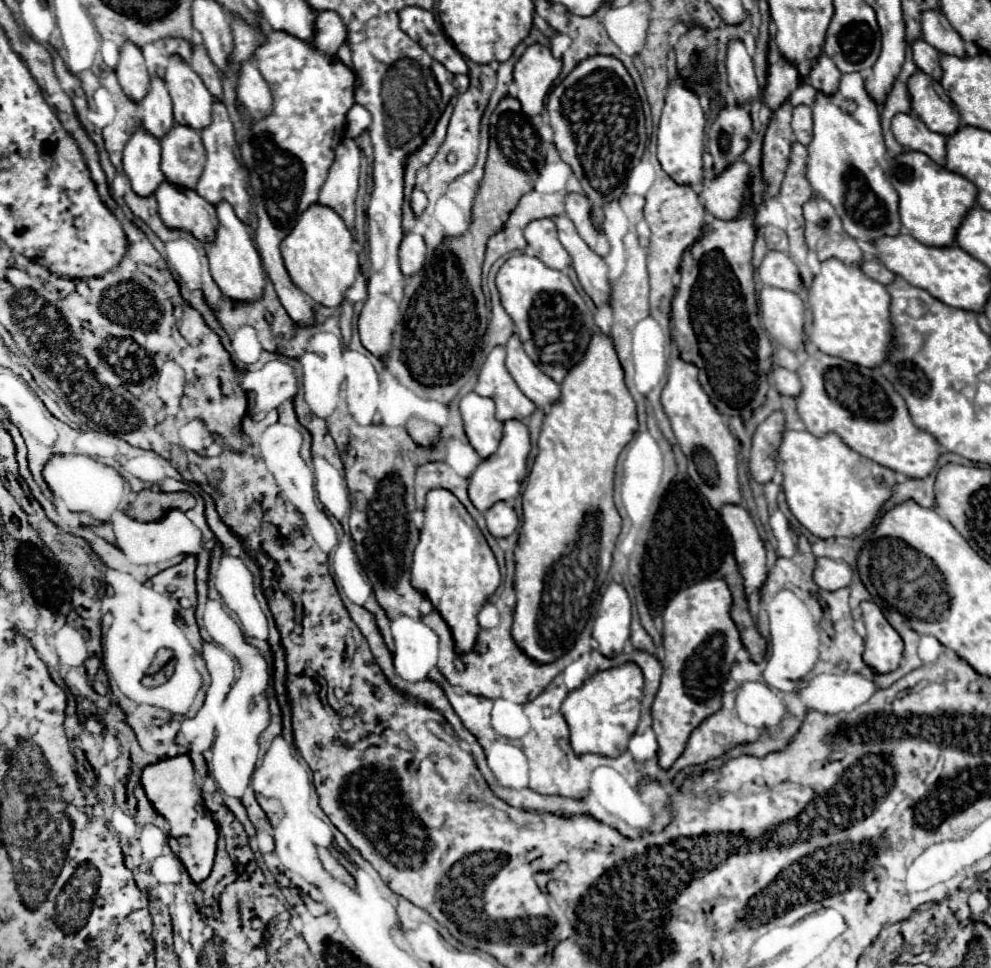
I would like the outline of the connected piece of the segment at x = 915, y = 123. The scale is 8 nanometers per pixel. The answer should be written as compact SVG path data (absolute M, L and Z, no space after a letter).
M897 114L893 118L893 134L905 150L923 152L939 166L943 166L943 144L947 138L931 132L921 120L913 118L911 114Z

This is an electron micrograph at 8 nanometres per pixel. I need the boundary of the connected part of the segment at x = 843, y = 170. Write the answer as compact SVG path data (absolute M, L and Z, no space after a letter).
M843 74L839 90L833 96L823 96L817 92L817 100L813 106L813 142L807 146L809 158L807 158L807 180L817 196L829 200L837 214L843 218L843 228L849 236L855 240L875 242L881 236L897 236L901 232L901 220L899 220L899 196L895 188L891 188L891 182L887 180L887 150L883 144L881 124L879 124L879 108L871 100L871 96L865 90L863 78L853 74Z

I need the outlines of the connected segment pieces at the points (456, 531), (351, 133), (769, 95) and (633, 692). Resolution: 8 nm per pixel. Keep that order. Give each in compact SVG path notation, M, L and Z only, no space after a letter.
M431 490L425 504L425 526L413 554L411 584L435 606L449 626L455 652L467 654L477 642L477 614L501 582L499 568L475 520L449 490Z
M353 104L351 112L347 112L347 136L349 138L357 138L361 132L365 132L371 124L371 114L361 106L361 104Z
M781 58L779 62L769 66L767 86L763 90L763 102L771 110L777 110L799 84L801 84L801 80L799 80L797 68L791 62Z
M635 664L603 670L591 676L581 688L569 692L561 712L571 732L571 746L577 756L601 754L617 758L627 750L629 738L635 734L643 698L643 674Z

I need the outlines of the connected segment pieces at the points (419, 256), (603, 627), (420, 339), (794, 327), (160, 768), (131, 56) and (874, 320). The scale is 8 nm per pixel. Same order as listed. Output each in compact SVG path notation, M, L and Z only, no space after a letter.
M405 234L401 248L399 248L399 262L401 262L401 272L405 276L417 274L423 264L425 264L425 242L419 234Z
M611 582L601 598L601 606L593 626L593 638L597 640L597 650L613 658L623 652L623 646L629 638L631 624L631 600L625 588L617 582Z
M507 96L499 102L495 112L489 120L489 158L485 164L485 178L483 184L475 196L473 204L473 222L467 230L467 234L459 238L445 238L443 244L437 248L431 262L425 266L423 284L415 292L415 296L409 302L407 314L405 314L405 338L401 346L403 362L411 370L411 376L425 386L445 386L457 382L467 368L471 366L473 354L477 348L481 348L481 338L487 328L489 312L485 308L485 296L481 292L481 266L485 258L485 246L487 240L507 224L507 216L511 214L511 208L519 202L519 198L533 190L533 184L539 176L539 170L545 164L545 148L539 136L535 136L535 130L531 122L525 122L527 116L521 112L519 100Z
M765 286L759 292L763 324L775 344L795 354L807 350L805 344L805 306L793 292Z
M175 756L147 766L141 774L141 784L151 806L169 824L169 846L173 854L183 862L187 874L195 884L203 882L213 866L217 846L217 826L203 806L201 790L195 782L195 770L189 756Z
M125 42L125 46L121 48L121 58L119 58L115 74L119 78L123 92L133 102L141 102L145 98L145 94L149 92L151 76L147 74L143 54L135 44Z
M825 260L821 272L809 288L809 308L813 312L811 344L829 356L839 356L851 364L879 368L891 352L891 296L887 288L871 280L859 266L847 266L841 260Z

